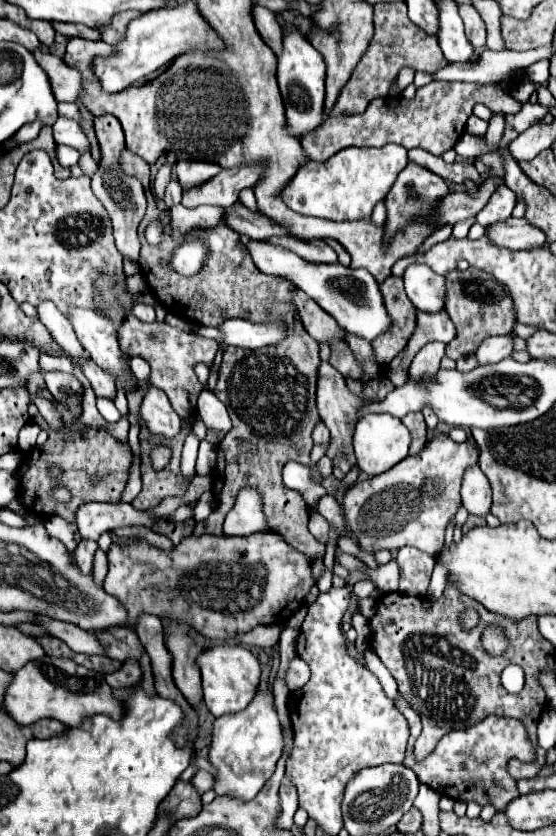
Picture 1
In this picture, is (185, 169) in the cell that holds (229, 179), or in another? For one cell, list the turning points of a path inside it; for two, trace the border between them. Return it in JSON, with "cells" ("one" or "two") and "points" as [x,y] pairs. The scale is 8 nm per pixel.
{"cells":"two","points":[[182,189],[200,186],[203,182],[208,182],[213,176],[220,174],[222,169]]}

